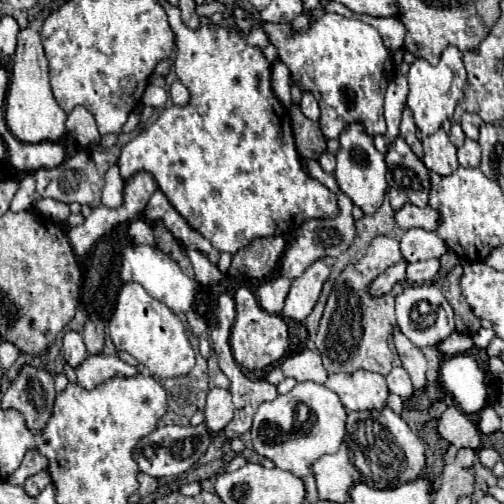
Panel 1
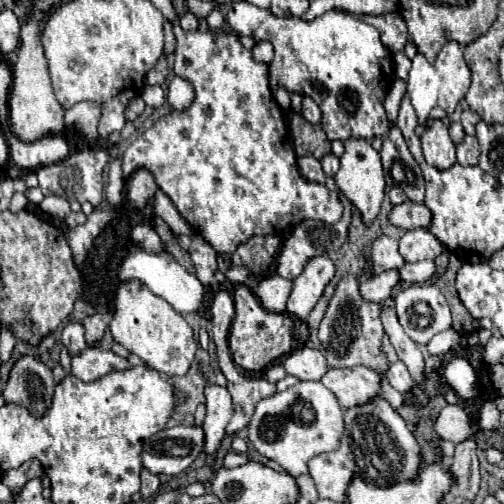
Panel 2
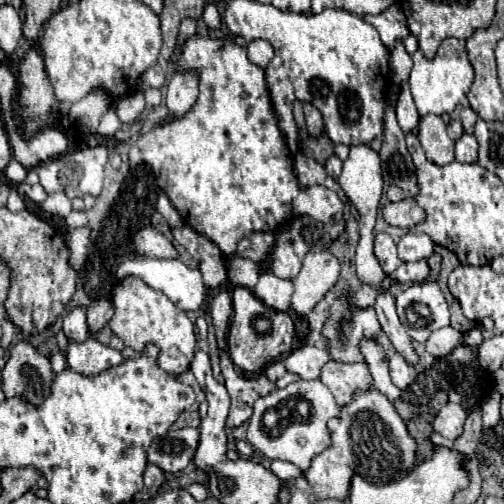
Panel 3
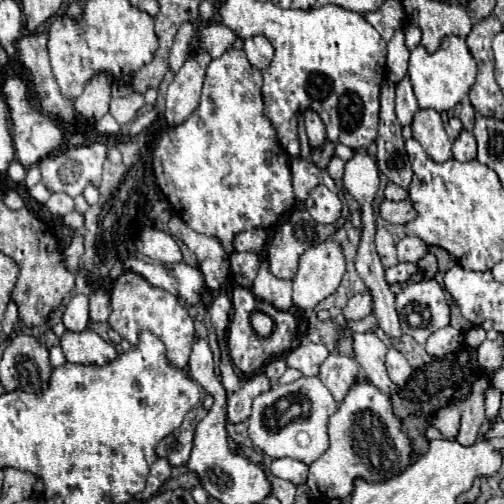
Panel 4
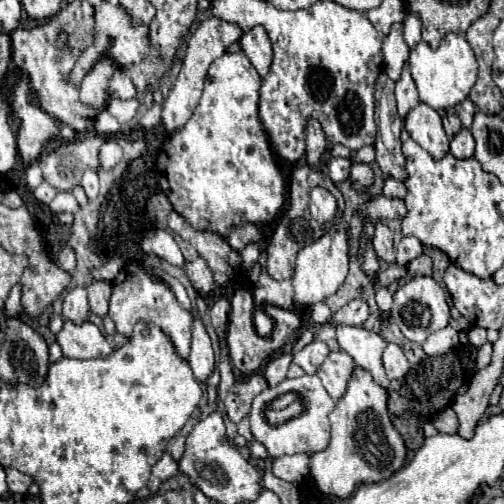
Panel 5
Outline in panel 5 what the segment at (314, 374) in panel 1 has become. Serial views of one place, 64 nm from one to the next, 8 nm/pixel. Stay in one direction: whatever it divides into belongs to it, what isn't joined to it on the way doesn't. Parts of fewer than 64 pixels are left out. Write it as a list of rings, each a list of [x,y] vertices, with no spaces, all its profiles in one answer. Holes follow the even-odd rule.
[[[314,340],[308,346],[304,346],[296,356],[294,356],[294,364],[298,364],[306,374],[314,374],[316,368],[326,360],[328,356],[328,346],[322,340]]]

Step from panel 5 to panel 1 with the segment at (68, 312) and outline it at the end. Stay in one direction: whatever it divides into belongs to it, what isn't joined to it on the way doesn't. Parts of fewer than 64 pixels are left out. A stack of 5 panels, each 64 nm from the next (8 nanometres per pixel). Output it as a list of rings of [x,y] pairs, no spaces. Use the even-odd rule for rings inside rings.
[[[68,330],[68,332],[64,334],[62,348],[64,348],[64,358],[66,358],[66,362],[68,362],[72,368],[76,368],[76,364],[80,364],[80,360],[84,360],[84,356],[86,356],[86,346],[84,346],[82,334],[76,332],[76,330]]]

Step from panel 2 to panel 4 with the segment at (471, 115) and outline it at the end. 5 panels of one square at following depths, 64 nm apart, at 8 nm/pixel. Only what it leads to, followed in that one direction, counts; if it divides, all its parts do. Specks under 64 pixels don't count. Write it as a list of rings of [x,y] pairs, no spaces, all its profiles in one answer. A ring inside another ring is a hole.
[[[470,102],[462,104],[462,108],[460,108],[460,120],[464,124],[464,130],[472,130],[472,126],[474,126],[474,108],[472,108]]]

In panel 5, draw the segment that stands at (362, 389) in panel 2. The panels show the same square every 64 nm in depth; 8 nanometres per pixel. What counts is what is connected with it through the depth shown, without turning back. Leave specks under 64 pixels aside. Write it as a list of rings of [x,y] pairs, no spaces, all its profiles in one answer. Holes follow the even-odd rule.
[[[330,352],[328,358],[324,360],[324,364],[318,368],[318,378],[322,380],[326,392],[338,400],[340,396],[344,396],[346,392],[346,384],[348,384],[348,376],[352,374],[354,368],[354,360],[344,352]]]

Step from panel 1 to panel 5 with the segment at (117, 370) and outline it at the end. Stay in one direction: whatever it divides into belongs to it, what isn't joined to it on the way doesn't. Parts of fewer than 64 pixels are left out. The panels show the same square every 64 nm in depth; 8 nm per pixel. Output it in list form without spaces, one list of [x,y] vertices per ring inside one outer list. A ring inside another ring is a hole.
[[[64,320],[64,326],[56,340],[68,358],[86,360],[86,358],[108,356],[108,352],[112,352],[112,346],[106,342],[98,326],[92,324],[90,320],[84,320],[82,324]]]

